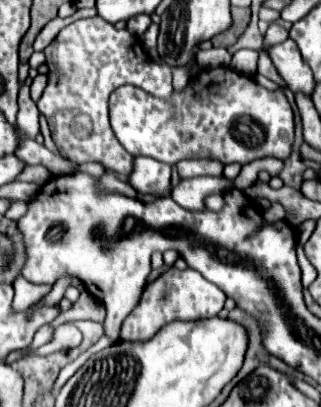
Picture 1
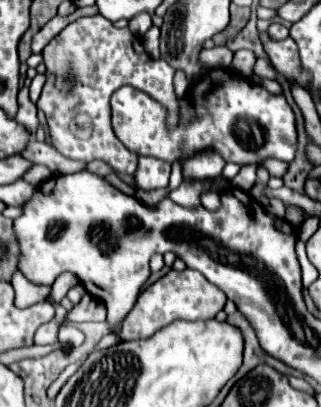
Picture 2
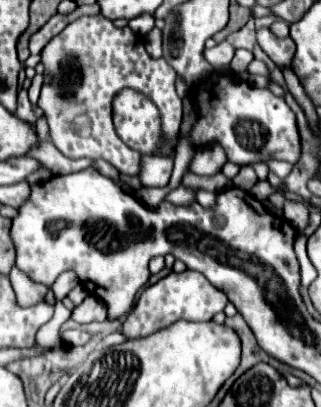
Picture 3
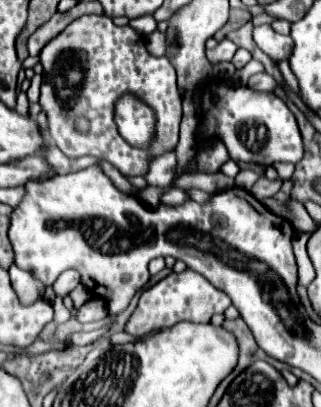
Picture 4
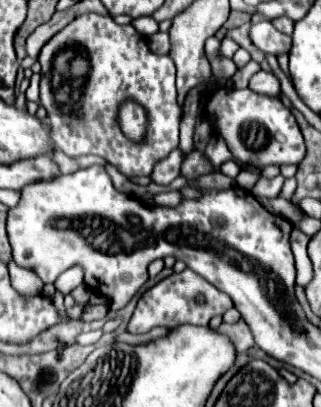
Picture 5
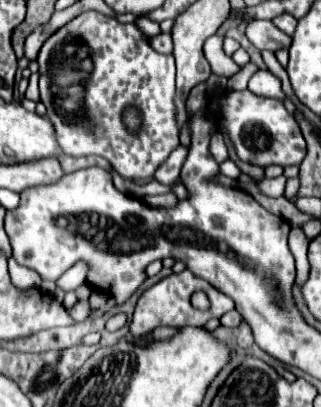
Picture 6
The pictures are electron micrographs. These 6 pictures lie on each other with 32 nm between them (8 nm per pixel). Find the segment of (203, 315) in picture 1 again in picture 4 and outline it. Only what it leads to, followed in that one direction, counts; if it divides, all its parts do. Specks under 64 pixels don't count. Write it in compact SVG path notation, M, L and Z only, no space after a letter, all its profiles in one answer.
M186 268L182 274L170 274L164 280L160 280L158 284L154 284L152 288L144 290L140 294L138 306L132 312L128 324L126 324L126 332L132 336L144 336L152 330L158 328L170 328L178 322L194 322L194 324L208 324L210 318L214 314L224 314L224 310L230 306L230 298L214 288L204 276L200 276L198 272Z

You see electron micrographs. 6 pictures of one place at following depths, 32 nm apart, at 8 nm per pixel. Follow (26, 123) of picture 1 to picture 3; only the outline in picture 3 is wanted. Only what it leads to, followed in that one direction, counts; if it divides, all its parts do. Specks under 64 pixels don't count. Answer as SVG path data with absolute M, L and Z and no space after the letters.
M20 90L20 92L18 92L18 108L16 108L16 114L22 116L22 120L28 120L30 124L36 122L36 116L34 116L34 112L32 112L32 104L30 104L30 100L28 100L26 90Z

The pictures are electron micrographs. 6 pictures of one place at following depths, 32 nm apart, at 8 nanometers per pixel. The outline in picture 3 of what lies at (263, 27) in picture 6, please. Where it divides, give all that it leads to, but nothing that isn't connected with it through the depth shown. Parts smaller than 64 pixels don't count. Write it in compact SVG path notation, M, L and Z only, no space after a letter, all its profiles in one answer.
M258 28L256 30L256 40L258 40L258 46L274 60L276 66L284 66L284 64L292 64L292 56L294 56L294 40L290 36L286 38L280 38L276 36L270 28Z

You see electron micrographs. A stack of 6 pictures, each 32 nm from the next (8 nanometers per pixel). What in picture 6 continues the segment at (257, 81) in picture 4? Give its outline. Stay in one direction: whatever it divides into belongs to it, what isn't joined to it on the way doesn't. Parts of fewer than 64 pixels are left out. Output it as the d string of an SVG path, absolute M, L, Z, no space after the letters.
M258 70L250 82L248 82L248 90L254 92L256 96L264 96L264 98L276 98L280 102L288 100L286 92L282 90L282 82L278 76L274 76L270 70Z

